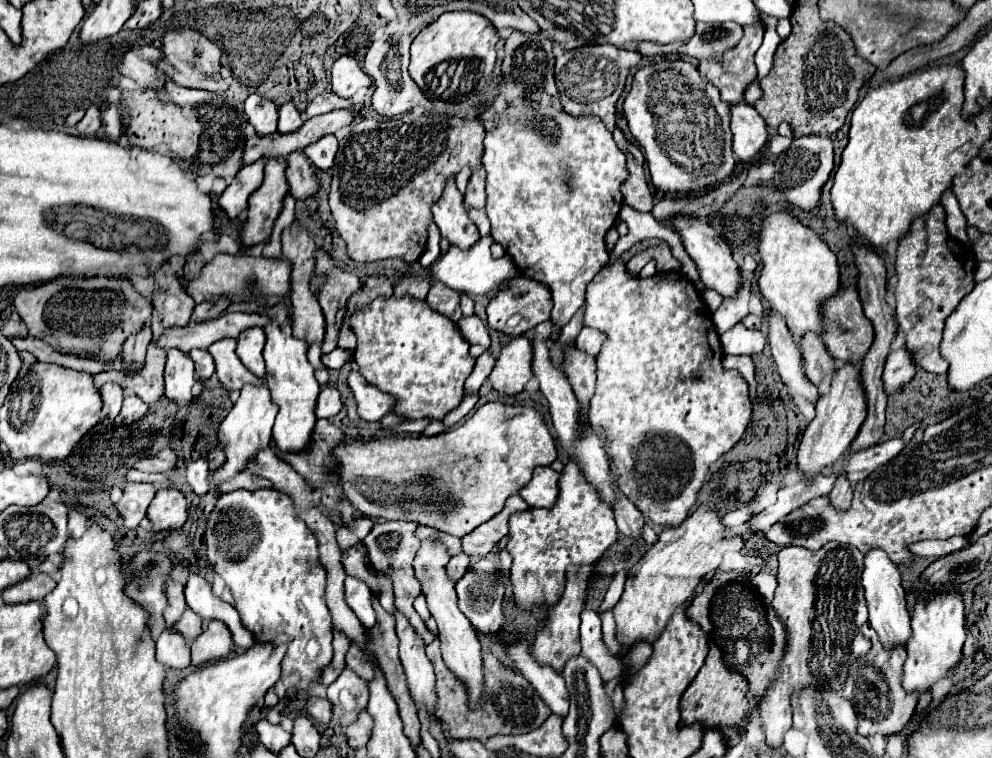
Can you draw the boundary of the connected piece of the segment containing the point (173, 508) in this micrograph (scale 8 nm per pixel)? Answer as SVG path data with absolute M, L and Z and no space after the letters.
M163 488L155 494L147 518L153 522L153 530L177 530L187 520L187 500L183 492L175 488Z

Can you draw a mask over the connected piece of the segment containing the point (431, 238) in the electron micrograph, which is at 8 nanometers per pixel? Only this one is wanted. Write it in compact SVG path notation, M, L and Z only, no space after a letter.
M432 222L428 228L428 240L425 251L419 259L419 263L423 268L428 268L441 254L439 242L441 239L440 231L437 225Z

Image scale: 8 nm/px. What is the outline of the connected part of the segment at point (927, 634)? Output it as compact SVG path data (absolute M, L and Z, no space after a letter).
M954 591L935 592L933 600L915 604L911 614L913 636L907 642L907 662L905 662L905 676L903 688L907 692L929 692L935 682L947 678L951 670L961 662L963 656L963 642L967 638L965 632L965 608L961 595Z

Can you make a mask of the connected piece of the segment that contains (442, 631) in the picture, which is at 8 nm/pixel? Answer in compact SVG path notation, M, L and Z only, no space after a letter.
M431 540L421 542L421 550L417 552L417 558L413 562L417 578L423 584L423 592L427 596L427 606L431 616L435 618L439 626L437 638L441 640L441 654L445 666L459 678L459 682L465 684L465 690L469 694L469 706L477 706L483 698L485 690L485 678L483 678L483 658L481 658L481 644L477 638L475 628L471 622L465 618L465 614L457 606L457 594L455 594L455 584L447 578L445 566L449 562L449 554L445 552L443 546L435 546Z

